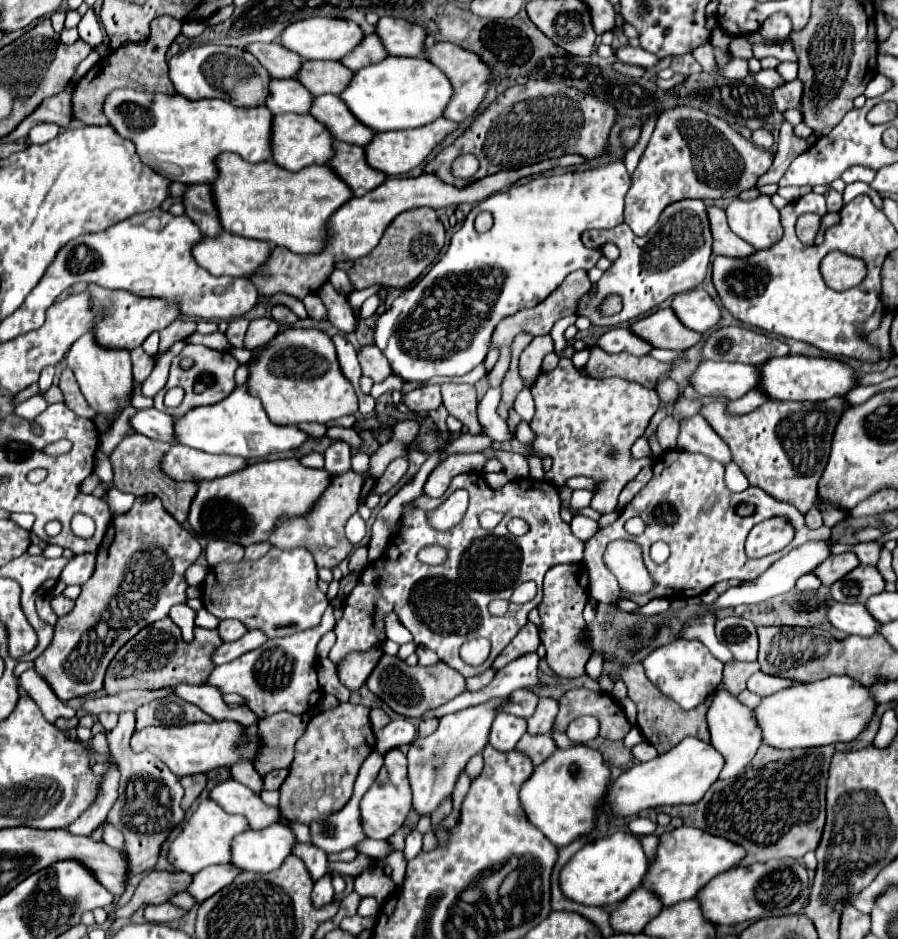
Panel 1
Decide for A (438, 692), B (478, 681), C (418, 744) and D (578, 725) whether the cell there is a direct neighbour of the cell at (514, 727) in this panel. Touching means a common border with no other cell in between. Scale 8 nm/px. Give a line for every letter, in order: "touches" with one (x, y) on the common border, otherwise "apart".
A: apart
B: apart
C: touches (491, 727)
D: apart

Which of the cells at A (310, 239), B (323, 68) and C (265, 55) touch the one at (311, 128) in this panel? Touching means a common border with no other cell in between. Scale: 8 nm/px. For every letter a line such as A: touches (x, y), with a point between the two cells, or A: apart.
A: touches (298, 170)
B: apart
C: apart

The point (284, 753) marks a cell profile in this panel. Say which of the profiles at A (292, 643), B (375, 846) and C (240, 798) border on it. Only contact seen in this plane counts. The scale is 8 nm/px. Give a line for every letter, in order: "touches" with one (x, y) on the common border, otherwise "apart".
A: touches (285, 710)
B: apart
C: apart

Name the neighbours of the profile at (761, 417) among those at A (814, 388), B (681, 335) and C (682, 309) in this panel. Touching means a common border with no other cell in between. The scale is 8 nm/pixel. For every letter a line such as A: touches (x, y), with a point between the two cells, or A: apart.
A: touches (807, 401)
B: apart
C: apart

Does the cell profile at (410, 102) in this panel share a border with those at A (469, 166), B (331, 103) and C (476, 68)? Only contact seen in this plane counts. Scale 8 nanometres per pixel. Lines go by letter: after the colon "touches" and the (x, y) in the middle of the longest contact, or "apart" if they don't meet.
A: apart
B: touches (355, 116)
C: touches (447, 76)

